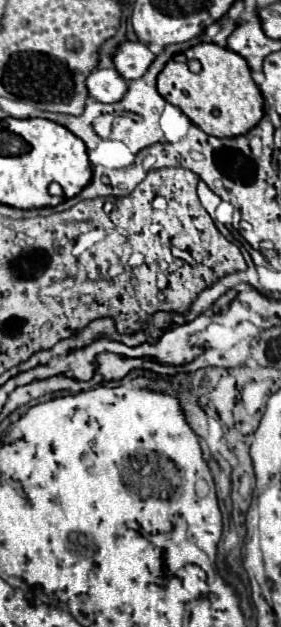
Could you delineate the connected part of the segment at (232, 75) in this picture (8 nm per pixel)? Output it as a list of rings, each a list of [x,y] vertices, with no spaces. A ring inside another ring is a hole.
[[[201,42],[183,52],[185,60],[169,60],[165,68],[157,76],[159,94],[173,106],[177,106],[183,114],[189,116],[193,124],[197,124],[205,134],[217,138],[235,138],[249,132],[263,114],[263,96],[257,84],[251,78],[249,66],[245,60],[223,46]],[[195,58],[201,62],[201,72],[193,74],[187,62]]]

